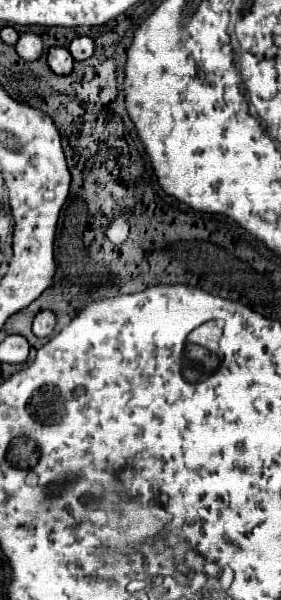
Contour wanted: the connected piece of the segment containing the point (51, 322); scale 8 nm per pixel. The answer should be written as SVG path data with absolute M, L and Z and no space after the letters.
M42 310L36 314L34 318L34 324L32 324L32 332L38 336L38 338L46 338L52 334L56 326L56 314L52 310Z

